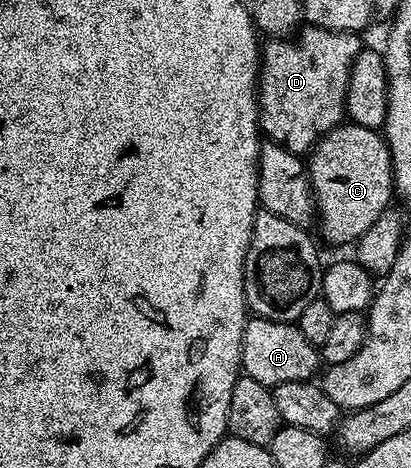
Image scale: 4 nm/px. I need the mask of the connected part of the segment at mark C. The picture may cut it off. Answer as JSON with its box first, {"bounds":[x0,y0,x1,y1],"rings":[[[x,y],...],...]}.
{"bounds":[306,123,393,246],"rings":[[[351,123],[335,125],[312,146],[306,168],[320,233],[332,245],[351,246],[393,204],[392,153],[377,130]]]}

